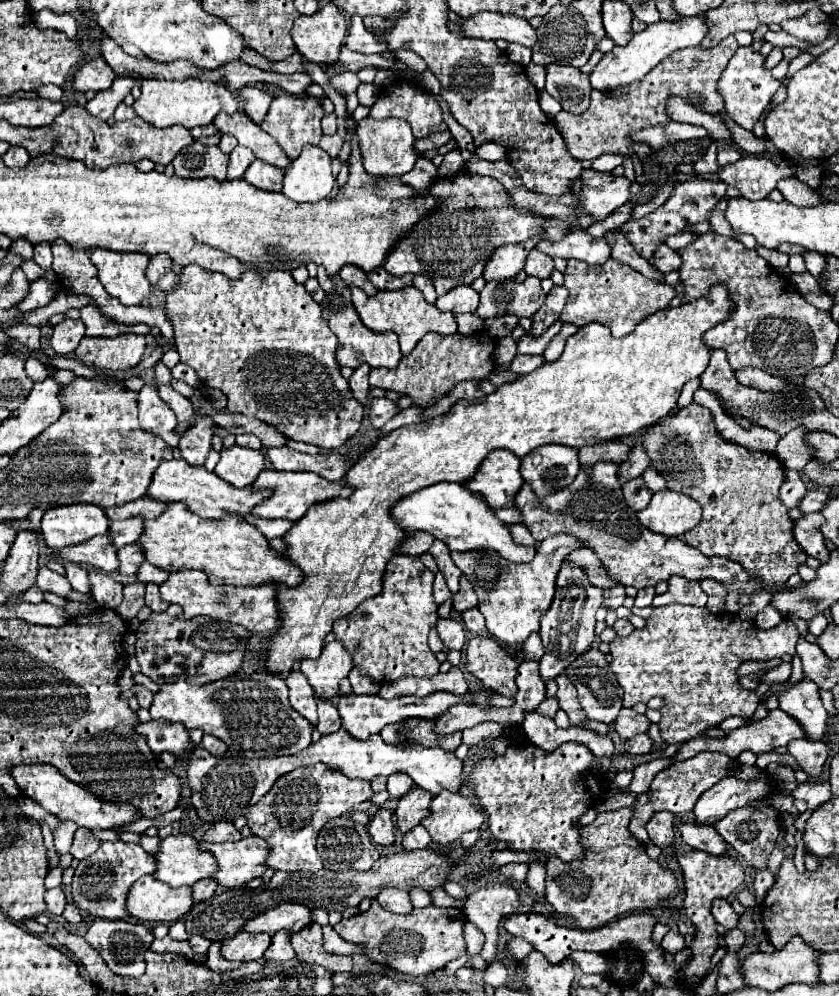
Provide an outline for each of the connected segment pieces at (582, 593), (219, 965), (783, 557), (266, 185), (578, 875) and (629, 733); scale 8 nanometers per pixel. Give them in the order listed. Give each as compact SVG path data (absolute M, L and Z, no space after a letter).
M564 561L556 579L556 595L542 617L542 627L540 627L540 637L542 643L546 645L546 655L540 659L540 677L544 681L550 681L558 677L570 661L578 659L586 649L592 647L594 643L594 613L602 605L602 589L590 585L590 579L586 577L586 571L578 569L576 565L570 565L570 561Z
M212 943L208 949L208 961L206 965L216 971L216 973L224 973L224 971L232 971L241 967L244 962L241 961L227 961L220 954L218 954L218 943Z
M698 403L682 407L676 413L670 413L664 421L650 427L642 435L642 447L650 457L650 467L664 477L666 487L670 491L684 493L702 505L702 521L690 533L684 533L684 541L690 547L696 547L698 551L702 551L706 557L718 555L718 557L738 561L750 573L750 577L764 583L762 591L750 595L752 603L740 607L738 611L738 617L754 621L754 617L770 603L774 595L774 585L784 585L788 577L796 573L796 567L806 561L804 549L792 537L792 519L786 515L788 509L778 497L778 489L784 481L782 463L772 453L750 451L734 441L726 441L718 433L714 425L714 415L710 413L710 409Z
M258 159L244 173L244 179L250 185L254 185L258 189L266 189L266 191L282 191L282 177L284 177L284 169L266 165Z
M628 807L600 813L590 825L582 827L582 845L588 849L584 859L564 863L552 857L546 863L546 901L556 913L574 917L582 931L592 931L622 915L660 907L678 891L674 873L650 859L644 845L630 837L628 823L632 815L634 811Z
M622 709L614 721L614 729L622 739L632 739L638 733L648 733L650 721L646 715L636 713L634 709Z

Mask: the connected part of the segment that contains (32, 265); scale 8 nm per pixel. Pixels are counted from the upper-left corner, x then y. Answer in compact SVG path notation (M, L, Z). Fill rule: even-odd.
M24 261L24 263L20 265L20 269L26 273L28 281L36 281L36 279L40 279L40 277L44 275L42 267L40 267L36 261Z

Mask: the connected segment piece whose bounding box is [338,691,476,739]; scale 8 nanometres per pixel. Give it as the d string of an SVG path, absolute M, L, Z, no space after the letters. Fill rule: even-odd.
M436 691L432 695L426 697L398 697L392 701L384 701L378 695L354 695L354 699L350 699L350 695L346 699L338 701L338 711L342 717L342 727L356 739L366 739L374 733L380 733L380 729L388 723L396 723L402 721L406 717L424 717L424 719L436 719L440 717L446 709L454 707L454 705L474 705L476 703L476 693L468 691L464 695L454 695L454 693L446 693L446 691Z

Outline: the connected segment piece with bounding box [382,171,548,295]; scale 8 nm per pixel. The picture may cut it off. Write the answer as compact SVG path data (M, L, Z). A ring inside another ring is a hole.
M468 171L440 177L436 183L422 189L422 193L442 197L442 209L434 209L434 213L422 217L406 237L396 241L382 269L396 277L406 273L424 275L432 279L438 295L448 293L456 285L470 285L474 279L482 277L494 249L542 235L542 221L548 221L548 217L518 211L510 193L494 177L472 175Z

